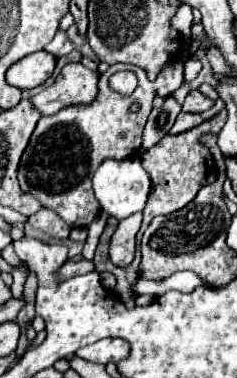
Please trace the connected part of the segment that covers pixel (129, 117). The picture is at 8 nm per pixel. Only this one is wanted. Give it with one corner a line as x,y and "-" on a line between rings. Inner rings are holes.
177,59
167,64
159,73
159,78
155,82
151,82
147,78
147,72
139,66
129,66
129,64
113,64
107,72
103,72
99,76
99,94
97,98
89,104
89,106
69,106
69,108
63,108
59,110
57,114
53,116
45,116
37,122
37,128
21,156
21,164
19,164
19,186
23,192
35,196
43,208
49,208
53,212
57,212
69,228
87,228
91,226
91,222
99,216
99,202
93,194
93,188
91,188
91,178
97,170
97,166
107,160
107,158
127,158
127,156
133,156
135,152
139,152
141,148
141,132
143,132
143,126
147,122
147,116
151,112
151,102
155,96
169,96
173,94
179,86
184,82
184,69
183,61
-
119,70
133,70
139,78
139,86
137,90
131,94
131,96
121,96
117,92
113,92
109,86
107,86
107,80
111,74
119,72
-
137,104
139,110
133,112
131,106

